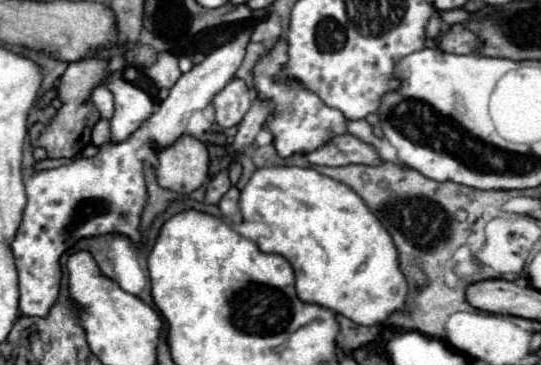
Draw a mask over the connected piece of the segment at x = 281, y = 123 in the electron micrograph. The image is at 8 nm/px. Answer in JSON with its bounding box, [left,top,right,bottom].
[254,40,346,158]

